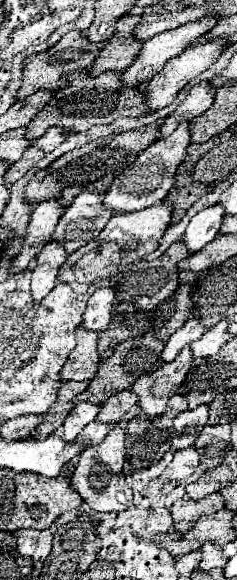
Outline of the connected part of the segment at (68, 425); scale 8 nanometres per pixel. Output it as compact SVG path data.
M78 403L78 405L70 411L70 415L66 417L66 421L64 421L64 425L62 425L62 429L64 429L62 437L64 437L66 441L72 441L90 421L96 419L98 411L100 411L100 405L94 405L94 403Z

